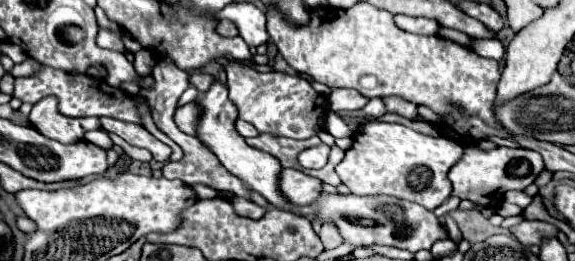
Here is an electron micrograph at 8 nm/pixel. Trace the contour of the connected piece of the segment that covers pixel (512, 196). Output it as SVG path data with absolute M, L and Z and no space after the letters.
M516 190L504 194L504 200L506 200L506 202L512 202L512 204L518 204L520 208L526 208L526 206L532 202L530 196L526 196L524 192L516 192Z

